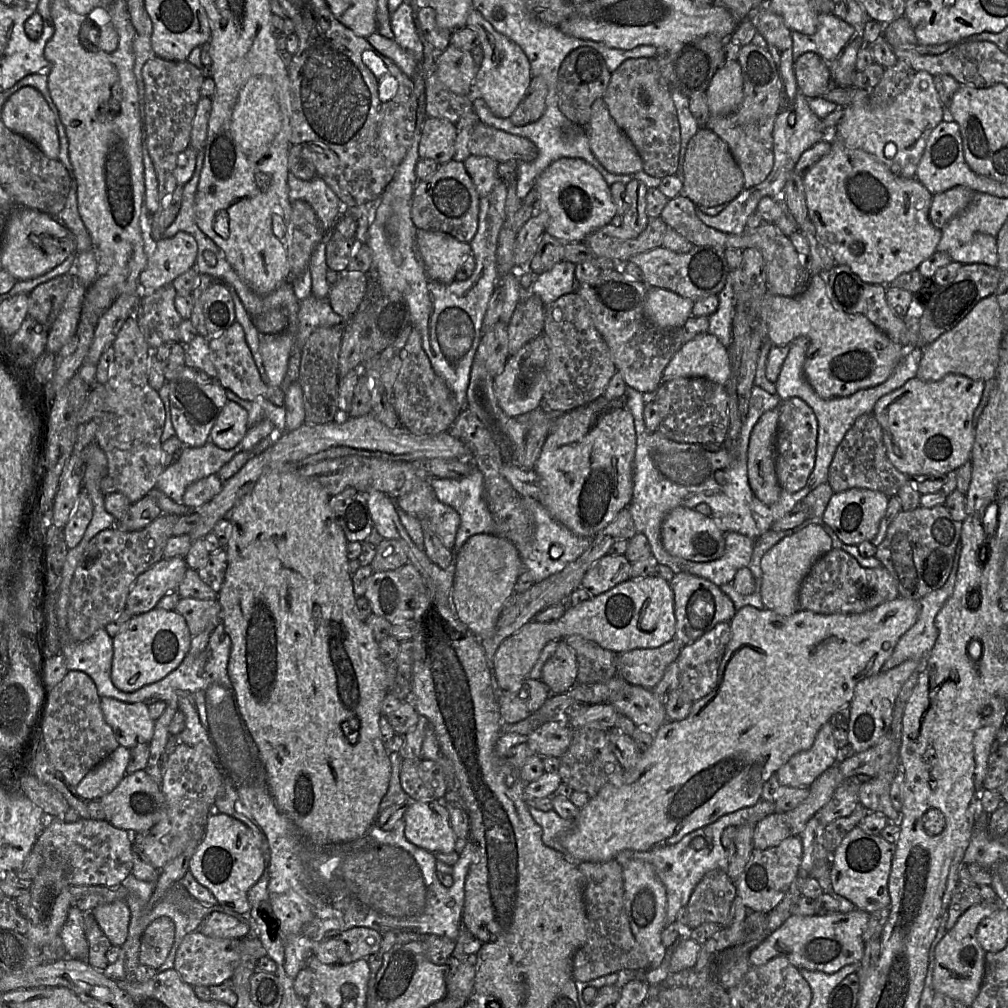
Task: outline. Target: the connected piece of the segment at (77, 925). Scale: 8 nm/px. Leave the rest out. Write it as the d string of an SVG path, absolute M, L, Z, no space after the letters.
M71 907L59 936L66 947L68 958L87 960L89 943L84 932L85 913L77 907Z

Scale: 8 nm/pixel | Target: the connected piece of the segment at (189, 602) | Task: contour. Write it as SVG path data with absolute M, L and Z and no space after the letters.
M180 598L174 611L185 619L192 638L203 631L213 631L220 623L220 609L217 600Z

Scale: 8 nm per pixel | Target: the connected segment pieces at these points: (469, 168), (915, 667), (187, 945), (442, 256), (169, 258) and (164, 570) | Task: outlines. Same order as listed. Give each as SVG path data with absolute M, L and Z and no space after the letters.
M469 155L465 160L465 169L471 177L480 198L488 195L495 186L502 182L497 173L499 163L490 157L475 155Z
M909 659L888 670L880 671L858 682L850 702L849 750L860 753L876 745L889 733L896 699L906 680L914 671L921 671L924 661Z
M199 930L187 934L175 956L174 969L190 986L215 986L229 981L239 961L258 961L267 956L267 951L258 937L223 939L202 934Z
M418 230L416 247L427 276L436 282L449 284L472 253L468 243L453 236L434 231Z
M184 231L158 240L149 248L147 266L139 277L141 292L153 292L171 284L179 275L194 267L197 252L197 241Z
M162 557L137 577L127 596L125 609L132 616L154 609L164 595L176 592L187 569L182 557Z

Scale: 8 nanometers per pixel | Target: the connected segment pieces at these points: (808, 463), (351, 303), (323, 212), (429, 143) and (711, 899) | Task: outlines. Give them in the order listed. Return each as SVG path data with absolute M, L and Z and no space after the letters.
M801 398L782 401L775 443L775 470L783 490L794 493L805 487L816 460L818 422L812 408Z
M359 271L342 273L337 283L331 285L328 301L344 320L350 319L366 295L366 275Z
M289 172L287 178L290 201L303 200L309 203L315 211L320 227L330 234L342 216L346 206L324 182L316 176L312 180L304 181Z
M428 117L423 125L419 157L442 165L453 159L457 137L456 124L442 118Z
M708 871L694 888L687 904L689 929L706 922L725 923L736 896L736 884L724 871Z

